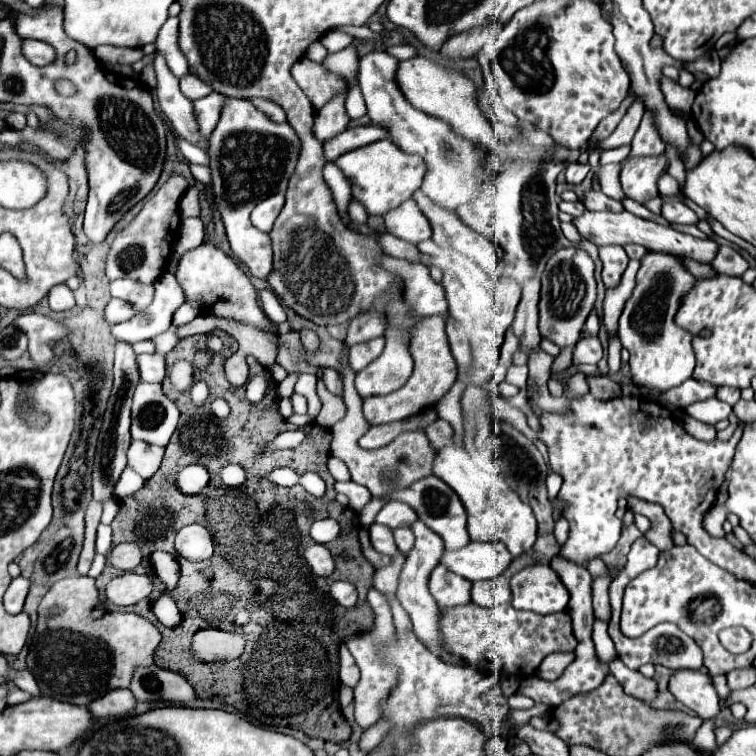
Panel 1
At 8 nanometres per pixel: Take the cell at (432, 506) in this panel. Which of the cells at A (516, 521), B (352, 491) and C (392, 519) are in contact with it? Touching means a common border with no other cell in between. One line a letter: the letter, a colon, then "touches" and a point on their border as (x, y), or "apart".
A: touches (460, 501)
B: touches (364, 504)
C: touches (400, 501)

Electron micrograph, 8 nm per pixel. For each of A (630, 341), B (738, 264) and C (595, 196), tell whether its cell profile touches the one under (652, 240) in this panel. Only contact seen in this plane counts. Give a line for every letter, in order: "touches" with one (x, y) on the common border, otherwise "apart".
A: touches (667, 253)
B: touches (714, 254)
C: touches (604, 210)

